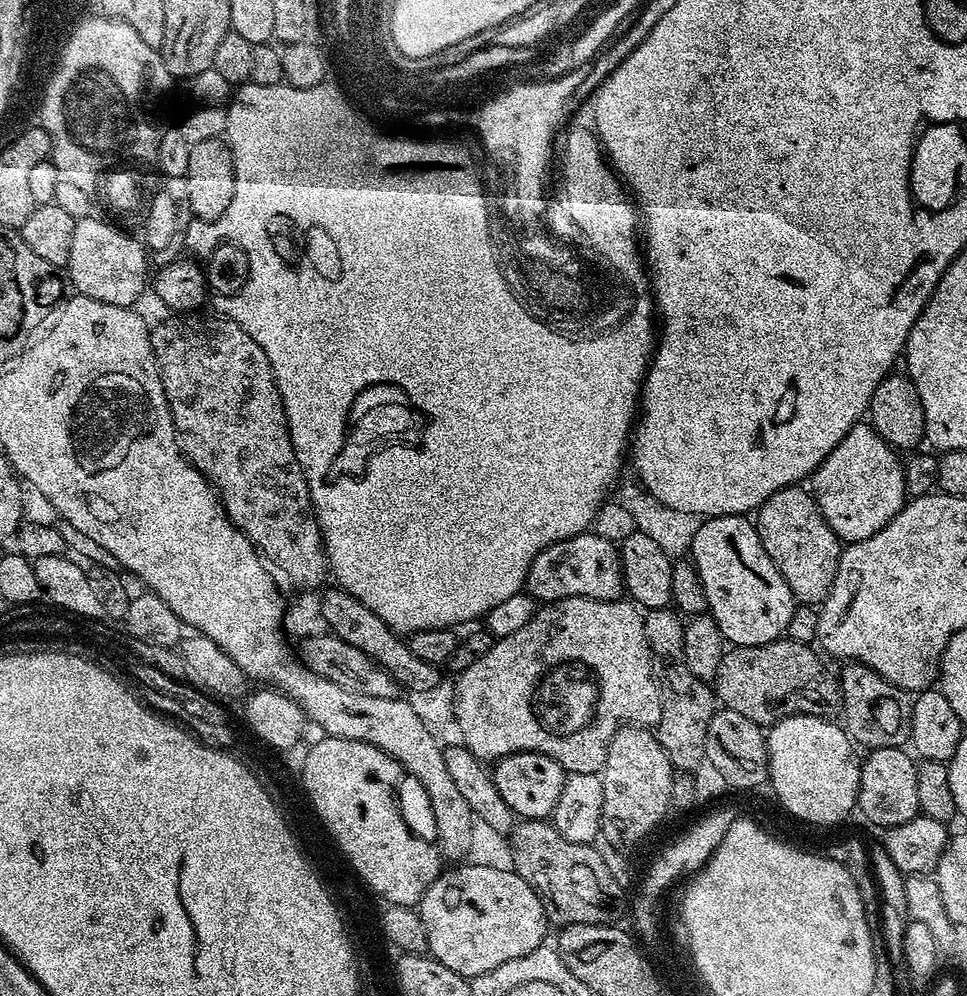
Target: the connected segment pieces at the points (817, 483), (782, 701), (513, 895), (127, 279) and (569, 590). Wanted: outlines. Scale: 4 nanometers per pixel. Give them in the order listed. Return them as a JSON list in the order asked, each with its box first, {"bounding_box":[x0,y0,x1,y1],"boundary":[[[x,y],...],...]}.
[{"bounding_box":[810,422,904,541],"boundary":[[[861,422],[848,431],[812,473],[810,488],[816,504],[841,541],[865,540],[870,534],[878,534],[904,507],[904,465],[896,456],[897,449],[889,446],[871,423]]]},{"bounding_box":[714,638,840,726],"boundary":[[[781,638],[774,642],[766,642],[762,646],[729,647],[722,658],[722,666],[718,666],[718,674],[714,681],[717,701],[730,710],[738,710],[738,714],[746,714],[754,723],[761,726],[777,724],[788,716],[823,716],[831,717],[832,708],[839,709],[840,686],[830,673],[824,669],[822,661],[816,657],[815,647]]]},{"bounding_box":[418,862,550,978],"boundary":[[[469,862],[441,871],[440,877],[426,889],[418,901],[422,926],[426,930],[427,951],[442,966],[450,966],[454,974],[475,978],[490,970],[498,970],[502,962],[514,962],[545,943],[544,935],[550,925],[549,913],[544,911],[541,900],[526,881],[515,871],[494,870],[493,867],[478,866]]]},{"bounding_box":[66,216,148,308],"boundary":[[[96,216],[77,219],[66,265],[67,273],[70,272],[69,283],[79,295],[123,308],[133,307],[146,286],[148,252],[139,239],[136,241],[131,237],[131,233],[104,220]]]},{"bounding_box":[526,530,625,602],"boundary":[[[592,530],[572,536],[557,544],[552,544],[546,550],[534,558],[534,562],[528,571],[526,591],[538,602],[551,602],[565,600],[567,596],[581,596],[582,598],[594,598],[595,600],[618,600],[625,595],[624,571],[620,565],[620,549],[615,543],[607,541]]]}]

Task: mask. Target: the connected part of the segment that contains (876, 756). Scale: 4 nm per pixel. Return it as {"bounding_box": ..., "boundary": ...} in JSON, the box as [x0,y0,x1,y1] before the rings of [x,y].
{"bounding_box":[858,748,921,829],"boundary":[[[873,748],[863,757],[860,765],[858,812],[870,823],[877,824],[877,829],[893,828],[921,815],[916,766],[917,761],[904,748]]]}

